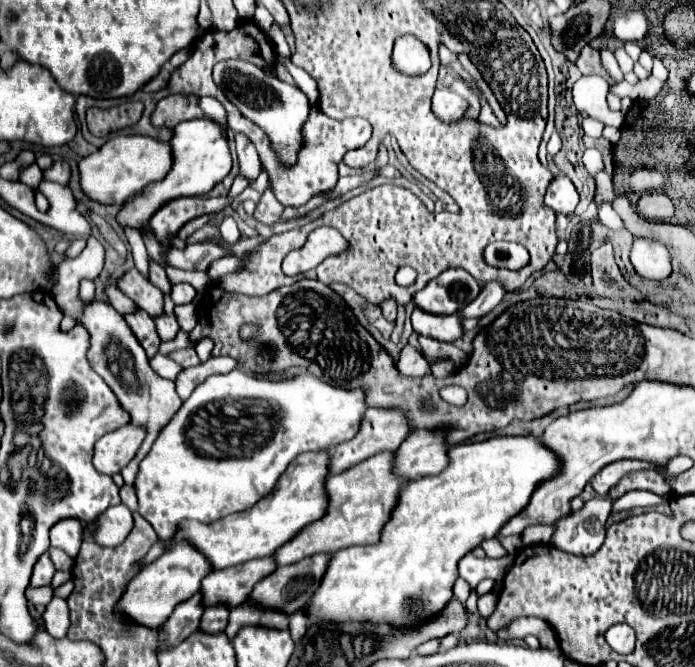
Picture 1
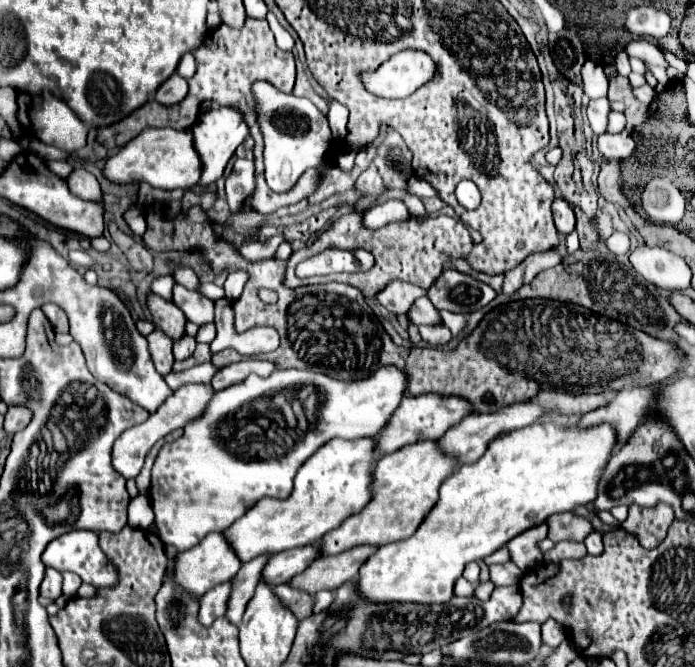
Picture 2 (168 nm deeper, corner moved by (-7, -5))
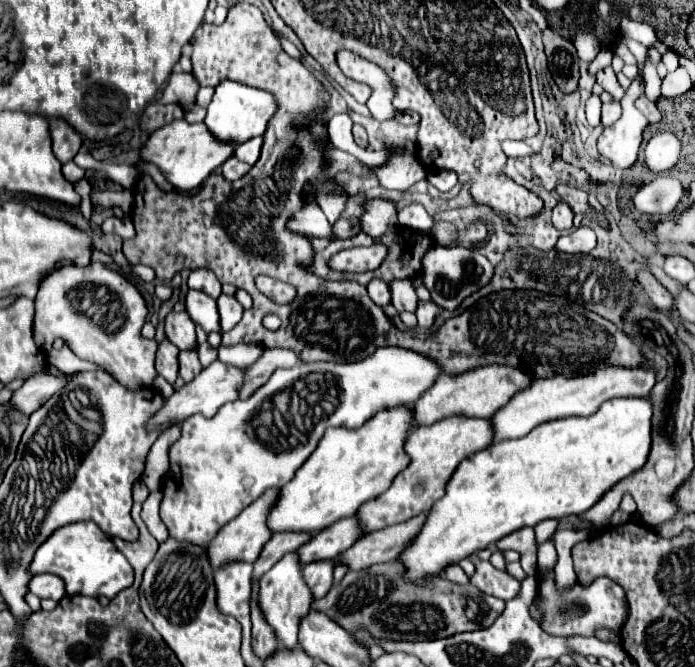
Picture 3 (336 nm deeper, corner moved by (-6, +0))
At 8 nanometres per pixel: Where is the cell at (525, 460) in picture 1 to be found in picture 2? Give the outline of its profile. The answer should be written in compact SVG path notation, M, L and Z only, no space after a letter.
M538 423L526 429L494 439L488 451L470 465L460 465L440 487L440 499L426 515L418 531L396 543L382 545L358 575L358 591L370 601L402 601L402 603L446 603L454 595L454 583L462 575L466 563L480 561L506 545L526 529L540 525L546 517L562 511L574 511L596 499L598 481L616 449L616 431L610 423L594 427L554 427L554 423Z

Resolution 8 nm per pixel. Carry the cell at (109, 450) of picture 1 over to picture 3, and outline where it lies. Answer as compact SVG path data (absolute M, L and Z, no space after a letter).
M215 360L211 366L203 368L201 374L197 374L193 382L183 384L179 390L173 392L173 396L165 398L165 404L157 410L157 414L153 414L153 420L149 420L149 424L145 424L145 428L149 428L149 432L153 432L153 428L161 428L163 424L169 424L169 422L183 422L193 414L203 414L205 418L209 418L225 402L237 400L237 388L241 384L243 384L243 368L225 366L219 360Z

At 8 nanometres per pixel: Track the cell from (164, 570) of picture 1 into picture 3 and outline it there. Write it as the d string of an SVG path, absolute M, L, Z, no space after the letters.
M271 488L269 492L265 492L259 500L255 500L249 508L245 508L239 516L235 516L229 524L225 524L225 528L221 528L221 532L217 532L217 536L205 546L209 562L213 564L213 570L221 570L221 566L237 560L237 562L255 562L263 544L271 538L271 532L265 526L265 516L269 512L269 506L273 506L273 500L277 498L277 488Z

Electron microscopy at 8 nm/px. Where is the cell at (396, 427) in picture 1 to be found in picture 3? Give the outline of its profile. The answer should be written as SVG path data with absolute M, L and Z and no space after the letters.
M489 364L475 368L471 372L459 376L439 376L437 382L427 388L421 398L413 404L413 426L431 426L439 420L451 416L465 416L465 418L491 418L495 410L509 402L509 398L527 388L531 384L531 376L519 372L517 368L507 368L499 364Z

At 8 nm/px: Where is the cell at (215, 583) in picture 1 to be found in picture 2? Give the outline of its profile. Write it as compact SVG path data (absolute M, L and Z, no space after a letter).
M298 547L298 549L288 549L282 553L276 553L270 557L262 579L268 585L280 585L280 583L288 583L292 577L300 575L314 559L318 559L322 553L318 551L318 547Z

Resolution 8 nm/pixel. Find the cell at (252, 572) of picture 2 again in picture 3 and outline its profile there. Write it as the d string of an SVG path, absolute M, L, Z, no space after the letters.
M293 532L273 534L271 540L263 546L261 556L253 564L253 580L259 580L265 574L265 570L269 570L277 560L281 560L281 556L297 550L309 538L311 538L309 534L293 534Z

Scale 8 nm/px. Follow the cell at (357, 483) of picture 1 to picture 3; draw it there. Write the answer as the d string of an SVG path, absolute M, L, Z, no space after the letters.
M453 416L453 418L445 418L431 426L415 428L407 436L405 446L403 446L405 454L409 456L407 468L395 476L395 480L387 492L383 492L375 500L361 504L361 508L357 510L355 516L359 520L361 534L375 532L385 526L405 522L417 514L429 512L429 508L445 494L445 484L451 478L453 470L467 456L489 446L491 438L493 438L493 432L489 428L489 420L481 420L481 418Z

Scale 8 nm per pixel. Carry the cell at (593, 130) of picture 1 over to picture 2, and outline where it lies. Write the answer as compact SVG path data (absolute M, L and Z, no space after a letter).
M592 99L588 103L588 119L590 119L590 127L594 135L602 135L606 131L608 113L610 113L608 99Z

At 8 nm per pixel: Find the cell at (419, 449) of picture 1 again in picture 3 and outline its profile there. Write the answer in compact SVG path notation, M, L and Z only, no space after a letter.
M607 366L607 368L597 368L593 374L577 378L555 376L549 380L535 380L531 382L531 386L517 392L517 396L513 396L509 404L499 408L493 414L493 418L489 418L493 426L493 442L501 442L507 438L521 438L529 434L535 426L549 420L559 420L569 416L591 416L605 400L611 398L645 398L653 388L653 384L655 384L655 372L651 366L643 368Z

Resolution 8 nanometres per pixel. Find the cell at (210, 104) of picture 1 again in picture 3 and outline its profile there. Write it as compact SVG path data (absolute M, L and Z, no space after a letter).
M261 136L251 138L251 140L247 140L247 142L243 142L243 144L239 144L239 146L235 148L235 156L237 156L237 158L241 158L243 162L247 162L247 164L251 164L251 166L253 166L253 164L257 162L257 158L259 158L261 144L263 144Z

